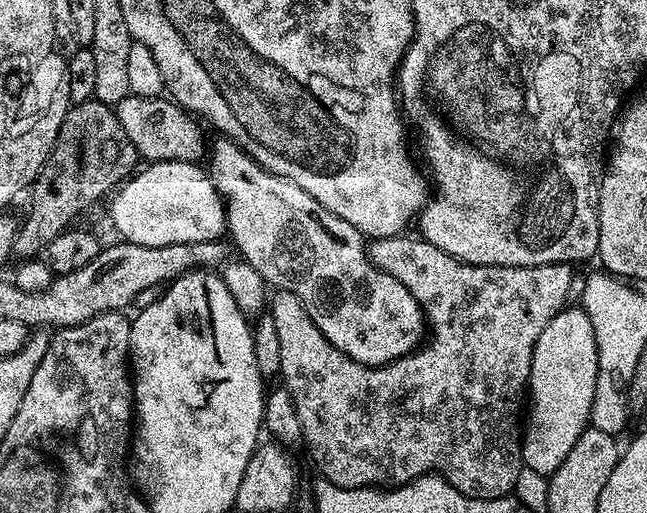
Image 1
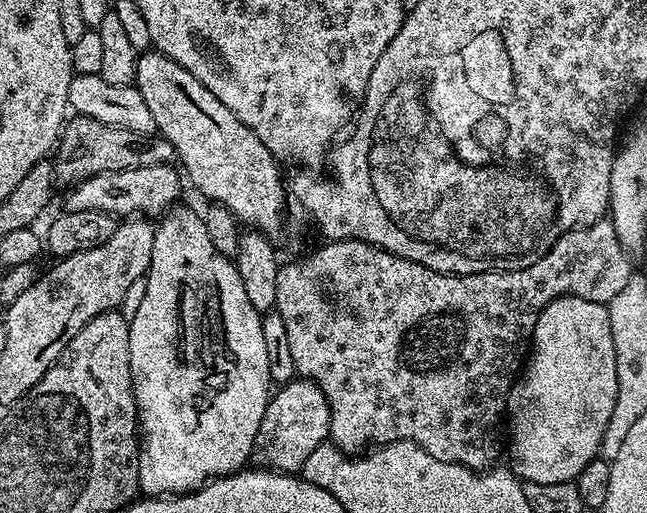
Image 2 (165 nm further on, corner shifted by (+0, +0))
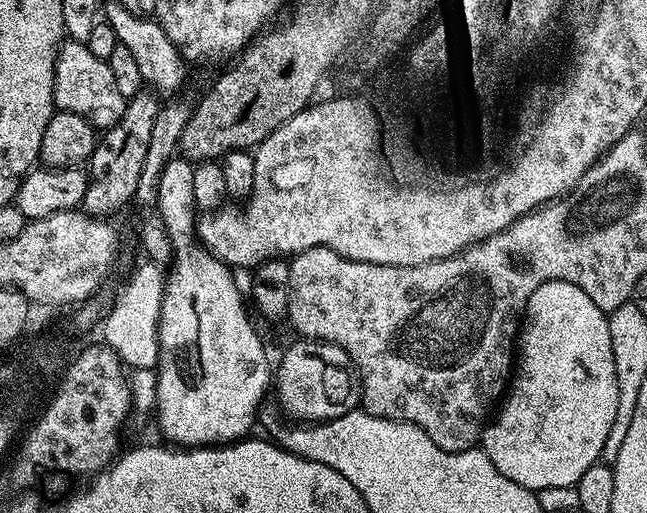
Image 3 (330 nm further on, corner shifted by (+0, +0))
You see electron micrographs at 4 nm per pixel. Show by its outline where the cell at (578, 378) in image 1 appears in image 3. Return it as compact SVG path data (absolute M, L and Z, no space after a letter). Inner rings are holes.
M551 280L530 294L518 328L514 375L499 408L484 425L479 447L486 458L494 462L498 474L510 478L510 482L518 482L518 486L526 486L537 494L543 493L543 488L571 489L582 474L603 457L606 438L610 438L610 426L614 426L618 414L614 346L610 346L606 313L594 306L594 298L590 298L586 290L574 286L574 282Z

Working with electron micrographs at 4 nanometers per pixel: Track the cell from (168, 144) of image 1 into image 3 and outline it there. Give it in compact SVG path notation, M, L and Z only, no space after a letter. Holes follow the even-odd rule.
M71 38L61 43L60 51L56 54L52 102L59 111L84 116L97 130L114 127L128 105L126 97L118 94L118 86L114 86L114 74L110 74L108 61L94 58L94 54L90 54L87 43Z

